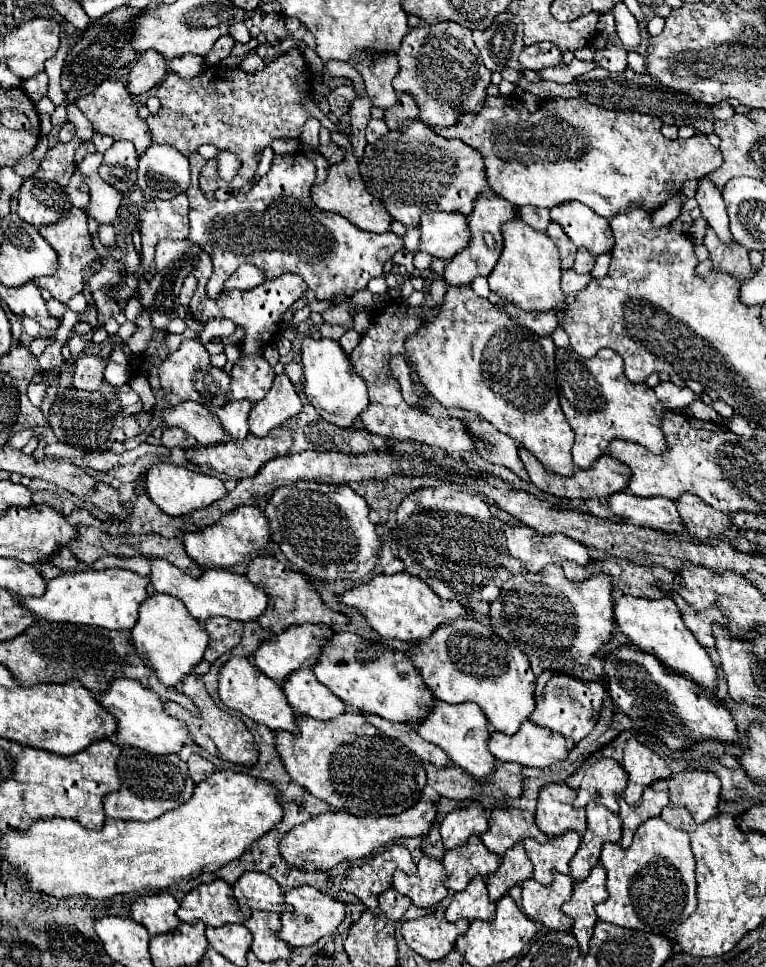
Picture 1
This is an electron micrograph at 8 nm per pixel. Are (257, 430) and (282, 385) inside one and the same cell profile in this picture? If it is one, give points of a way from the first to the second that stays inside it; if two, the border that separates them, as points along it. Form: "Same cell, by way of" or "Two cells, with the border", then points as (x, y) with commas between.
Same cell, by way of (277, 409)

